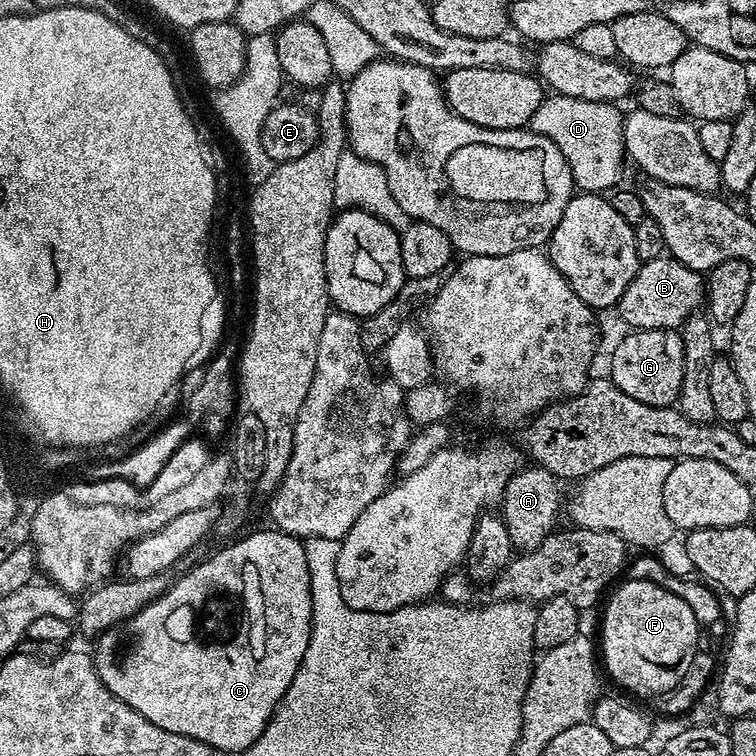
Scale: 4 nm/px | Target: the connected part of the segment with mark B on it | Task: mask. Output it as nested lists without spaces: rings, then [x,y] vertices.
[[[665,254],[652,261],[641,263],[634,274],[630,286],[622,294],[618,305],[620,316],[632,330],[645,328],[683,329],[684,323],[691,316],[701,311],[706,300],[706,280],[701,273],[690,270],[690,266],[682,266],[682,262],[673,260]]]

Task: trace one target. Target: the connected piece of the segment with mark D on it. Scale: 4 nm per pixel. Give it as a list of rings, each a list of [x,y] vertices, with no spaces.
[[[552,94],[538,106],[538,110],[534,110],[530,121],[531,131],[541,132],[550,138],[550,142],[554,142],[554,146],[558,146],[558,150],[562,150],[572,171],[573,185],[581,193],[607,193],[613,187],[612,180],[618,179],[624,172],[625,113],[616,108],[619,107],[615,103],[575,100],[569,96]]]

